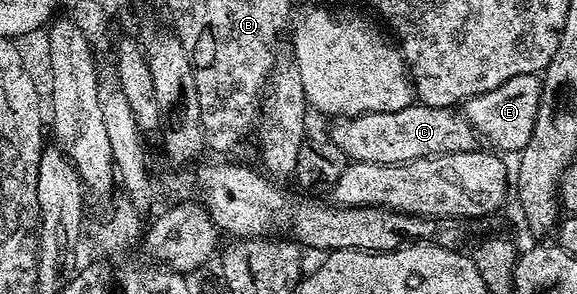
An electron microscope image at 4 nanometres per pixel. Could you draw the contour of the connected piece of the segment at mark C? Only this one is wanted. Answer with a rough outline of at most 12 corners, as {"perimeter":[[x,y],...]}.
{"perimeter":[[422,103],[343,119],[348,162],[397,165],[476,148],[462,112]]}

